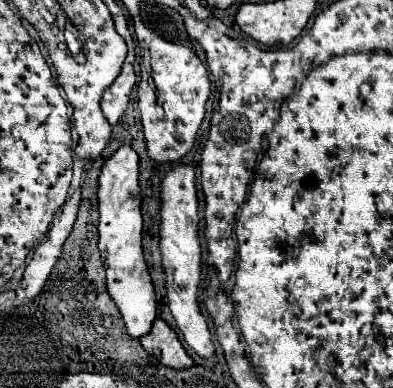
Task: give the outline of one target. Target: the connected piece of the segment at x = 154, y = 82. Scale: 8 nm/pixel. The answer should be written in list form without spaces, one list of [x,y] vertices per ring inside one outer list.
[[[136,25],[136,29],[136,37],[142,39],[150,51],[152,67],[152,79],[148,77],[148,73],[144,73],[142,81],[138,83],[138,107],[148,155],[158,163],[176,163],[192,149],[196,133],[204,119],[204,105],[210,95],[208,71],[190,47],[170,43],[150,29],[144,29],[142,25]]]

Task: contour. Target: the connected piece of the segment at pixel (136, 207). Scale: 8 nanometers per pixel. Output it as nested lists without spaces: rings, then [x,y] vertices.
[[[130,145],[120,147],[108,157],[98,177],[98,249],[104,261],[106,287],[122,313],[126,329],[132,337],[150,331],[156,319],[156,297],[150,273],[142,255],[142,213],[138,185],[138,155]]]

